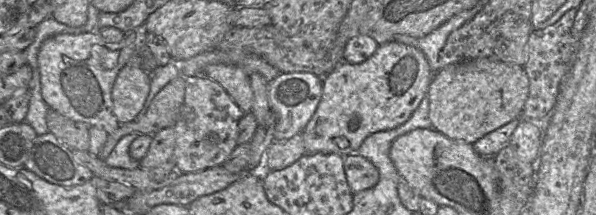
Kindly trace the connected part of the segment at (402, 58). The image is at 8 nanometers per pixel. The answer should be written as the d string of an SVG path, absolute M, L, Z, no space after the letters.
M397 41L379 45L374 54L362 63L351 64L344 61L323 78L320 102L301 132L306 154L337 154L343 158L357 154L362 142L370 134L394 129L407 121L424 96L428 96L433 75L419 49Z

